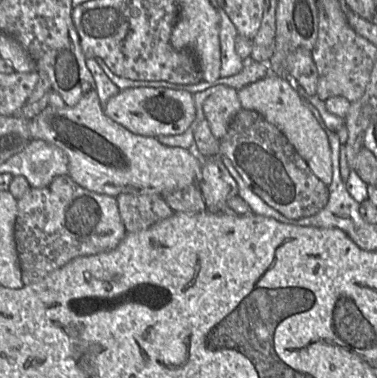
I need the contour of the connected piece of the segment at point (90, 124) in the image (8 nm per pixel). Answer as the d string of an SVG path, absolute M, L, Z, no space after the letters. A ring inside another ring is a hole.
M96 89L83 94L77 105L62 108L48 105L30 119L34 140L44 140L62 150L68 158L68 175L79 186L99 194L117 197L123 193L163 195L169 191L199 184L202 159L194 151L161 144L157 138L137 135L109 118L102 108Z

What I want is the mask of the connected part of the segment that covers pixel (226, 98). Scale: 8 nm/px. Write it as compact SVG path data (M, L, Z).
M231 87L218 89L204 101L203 109L212 134L216 139L222 139L230 122L242 109L238 91Z

